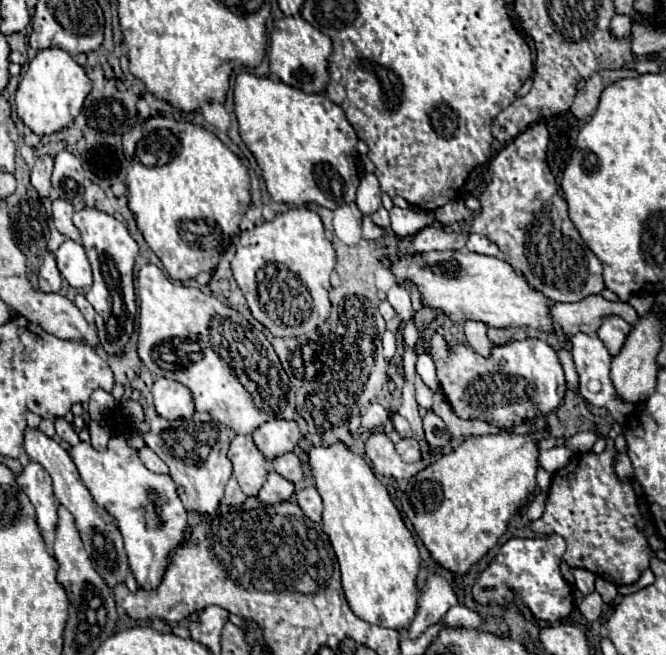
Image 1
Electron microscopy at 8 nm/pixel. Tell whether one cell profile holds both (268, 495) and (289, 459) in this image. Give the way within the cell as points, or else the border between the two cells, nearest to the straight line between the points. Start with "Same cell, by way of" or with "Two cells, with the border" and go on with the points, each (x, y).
Two cells, with the border (270, 467), (297, 486)

